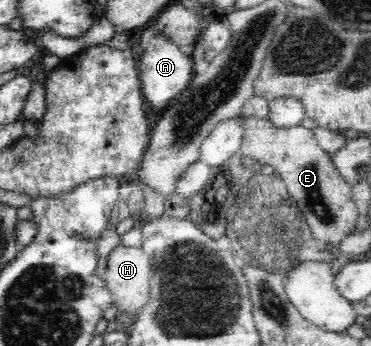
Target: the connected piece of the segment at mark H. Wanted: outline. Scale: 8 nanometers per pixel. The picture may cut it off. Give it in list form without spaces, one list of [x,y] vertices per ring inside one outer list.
[[[119,243],[109,253],[107,260],[107,272],[104,276],[107,288],[113,297],[114,304],[121,311],[127,312],[131,318],[131,325],[128,330],[133,328],[134,318],[139,317],[141,310],[145,308],[147,299],[150,297],[150,260],[149,256],[142,247],[129,248],[128,246]]]

